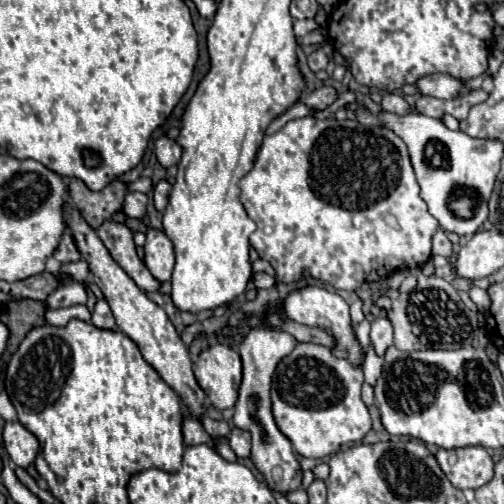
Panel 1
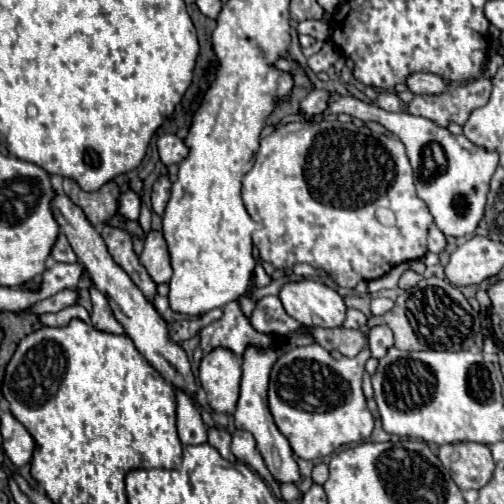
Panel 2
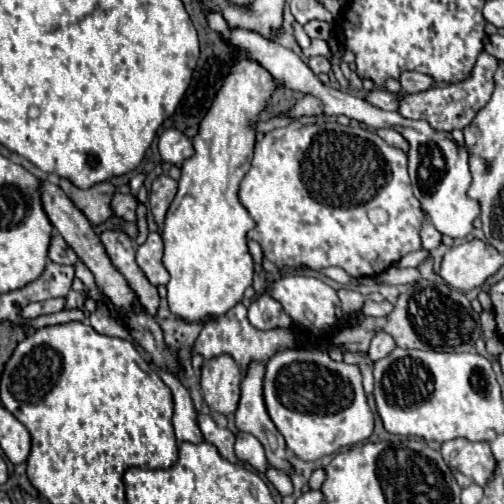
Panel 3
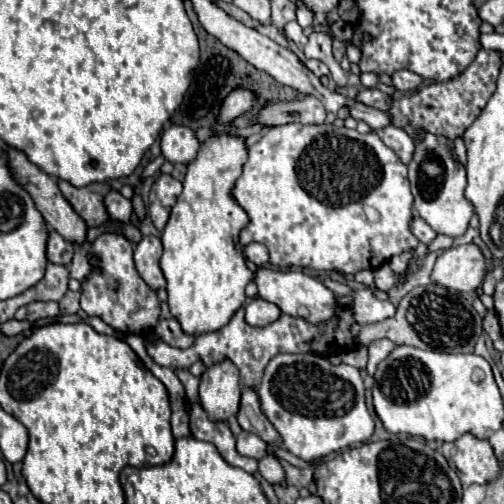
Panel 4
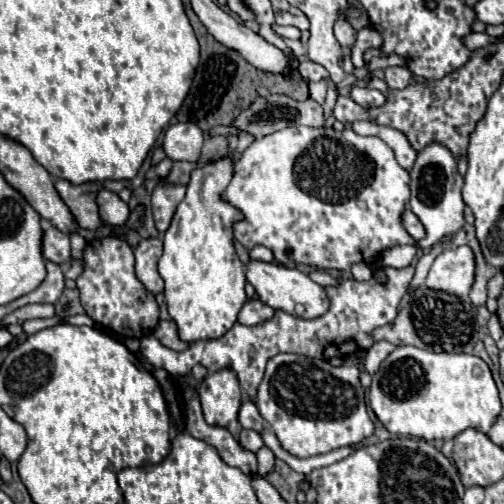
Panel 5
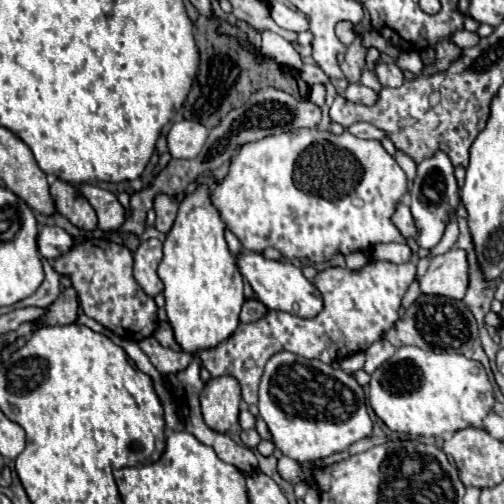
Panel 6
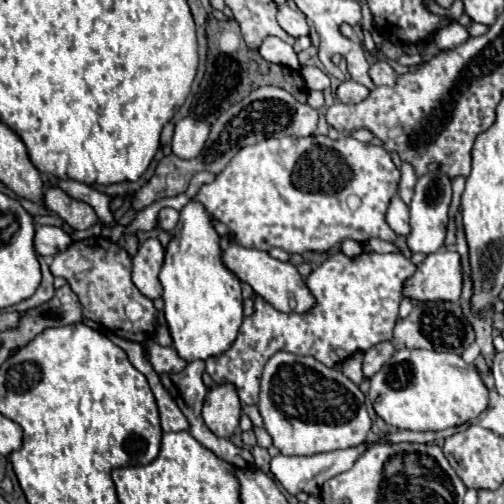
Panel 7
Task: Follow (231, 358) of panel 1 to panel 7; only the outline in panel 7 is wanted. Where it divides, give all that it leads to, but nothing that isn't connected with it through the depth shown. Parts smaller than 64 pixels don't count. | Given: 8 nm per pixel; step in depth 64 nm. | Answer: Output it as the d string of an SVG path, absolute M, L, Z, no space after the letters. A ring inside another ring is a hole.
M216 384L208 390L204 398L202 418L206 426L222 438L230 438L240 420L240 400L236 396L234 384Z

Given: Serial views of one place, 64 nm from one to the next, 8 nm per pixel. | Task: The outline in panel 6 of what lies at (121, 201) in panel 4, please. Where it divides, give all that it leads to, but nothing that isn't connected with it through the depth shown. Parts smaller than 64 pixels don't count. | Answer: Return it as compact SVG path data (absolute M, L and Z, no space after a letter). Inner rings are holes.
M84 184L84 186L80 186L80 194L84 194L88 198L88 202L94 206L94 210L98 214L100 230L116 230L124 224L126 210L112 192Z

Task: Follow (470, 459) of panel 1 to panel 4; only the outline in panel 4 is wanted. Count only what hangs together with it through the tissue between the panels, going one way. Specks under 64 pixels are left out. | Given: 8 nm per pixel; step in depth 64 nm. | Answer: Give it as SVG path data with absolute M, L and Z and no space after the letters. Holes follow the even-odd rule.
M464 434L454 442L442 444L442 454L456 464L464 488L484 484L498 474L498 460L488 440Z

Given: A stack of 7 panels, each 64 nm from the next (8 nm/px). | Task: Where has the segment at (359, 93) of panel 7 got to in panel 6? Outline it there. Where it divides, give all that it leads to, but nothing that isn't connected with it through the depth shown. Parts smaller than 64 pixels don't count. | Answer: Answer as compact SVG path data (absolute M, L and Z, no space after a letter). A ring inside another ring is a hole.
M348 84L346 92L344 92L344 98L350 100L350 102L358 102L358 104L364 104L364 106L372 106L376 104L378 100L378 92L362 86L362 84Z

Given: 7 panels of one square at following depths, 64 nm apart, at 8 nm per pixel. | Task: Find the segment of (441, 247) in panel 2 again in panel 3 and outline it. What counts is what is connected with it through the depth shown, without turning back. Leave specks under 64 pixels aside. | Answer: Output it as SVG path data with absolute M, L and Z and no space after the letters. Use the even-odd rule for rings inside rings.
M428 220L422 224L422 230L420 230L420 236L422 236L422 244L428 252L436 250L440 244L442 244L442 234L434 228L434 224Z

